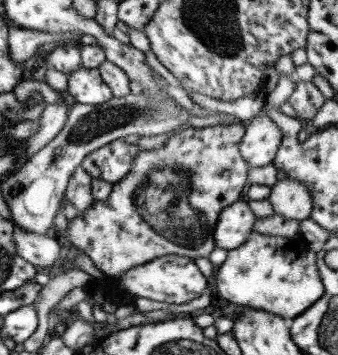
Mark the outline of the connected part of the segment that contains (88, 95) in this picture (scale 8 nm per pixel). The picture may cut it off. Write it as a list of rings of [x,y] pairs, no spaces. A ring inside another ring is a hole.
[[[82,66],[67,77],[66,92],[71,101],[84,105],[104,104],[113,97],[98,68],[87,69]]]

